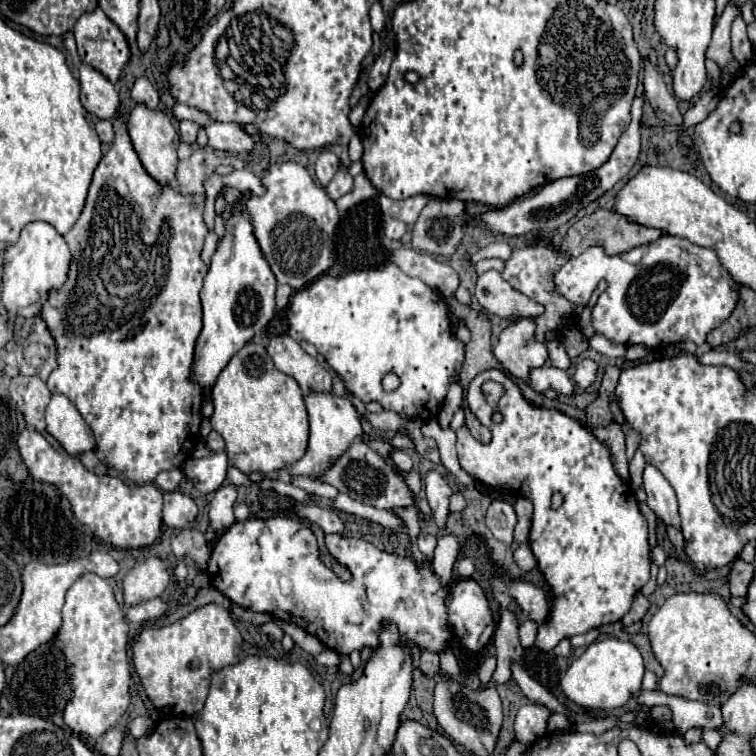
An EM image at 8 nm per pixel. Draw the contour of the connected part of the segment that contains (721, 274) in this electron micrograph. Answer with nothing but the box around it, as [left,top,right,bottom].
[554,234,738,348]

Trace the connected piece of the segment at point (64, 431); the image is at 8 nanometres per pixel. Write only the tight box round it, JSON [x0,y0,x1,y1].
[46,394,96,456]

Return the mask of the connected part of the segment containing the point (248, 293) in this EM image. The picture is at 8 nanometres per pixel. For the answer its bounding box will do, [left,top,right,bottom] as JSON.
[194,192,276,388]

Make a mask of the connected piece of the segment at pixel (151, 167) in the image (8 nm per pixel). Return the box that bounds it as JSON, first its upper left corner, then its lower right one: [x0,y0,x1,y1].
[128,104,178,184]

